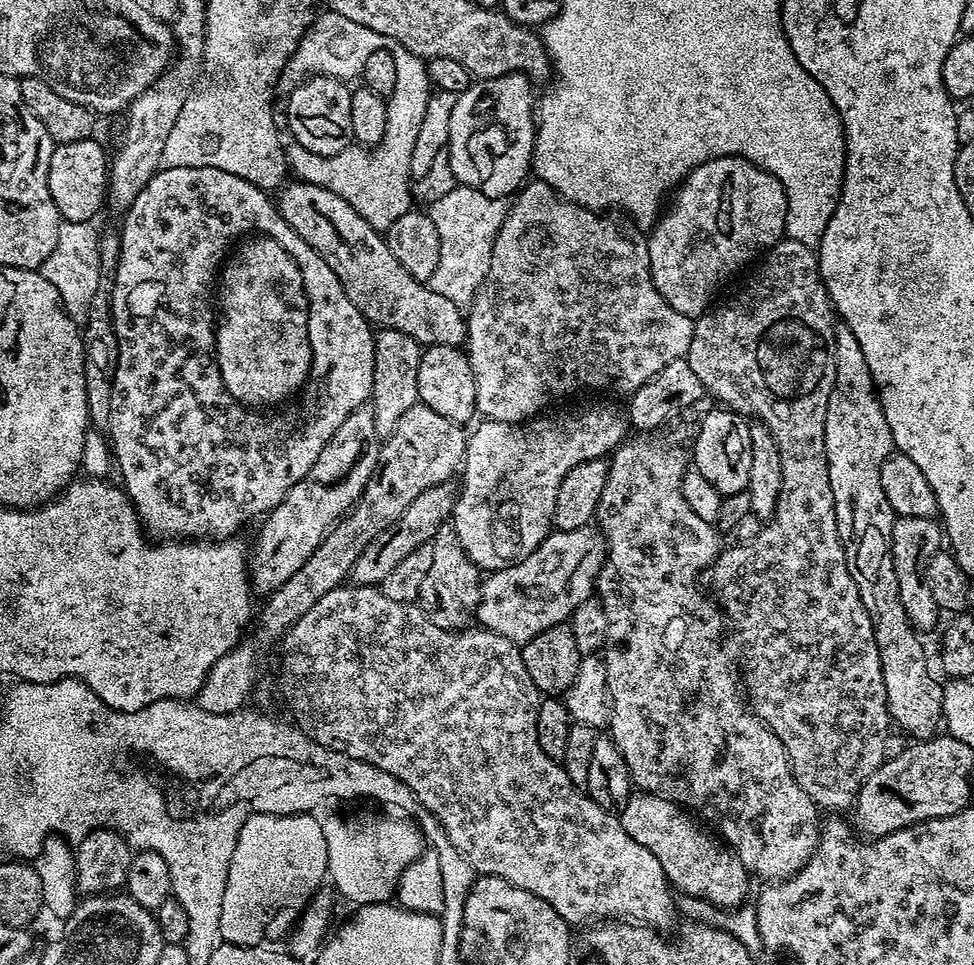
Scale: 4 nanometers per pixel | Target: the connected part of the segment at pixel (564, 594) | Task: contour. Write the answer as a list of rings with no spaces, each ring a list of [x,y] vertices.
[[[589,526],[566,532],[549,531],[546,539],[522,562],[491,573],[481,583],[480,601],[475,614],[479,627],[504,636],[507,640],[513,640],[518,646],[523,646],[538,634],[542,634],[542,630],[568,622],[575,608],[593,595],[596,579],[607,557],[608,542],[599,527]]]

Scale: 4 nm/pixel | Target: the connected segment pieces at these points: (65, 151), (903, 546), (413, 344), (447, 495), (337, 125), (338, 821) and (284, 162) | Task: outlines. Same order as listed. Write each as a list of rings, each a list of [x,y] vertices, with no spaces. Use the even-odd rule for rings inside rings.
[[[93,138],[82,142],[66,142],[56,144],[52,149],[50,158],[50,170],[48,171],[48,185],[50,194],[54,198],[54,206],[60,212],[61,217],[70,223],[82,223],[91,221],[92,215],[106,204],[106,193],[108,190],[108,169],[110,167],[109,153],[104,153],[104,148]]]
[[[897,516],[892,531],[892,557],[898,578],[898,590],[902,606],[906,610],[906,618],[912,623],[913,628],[921,633],[930,631],[935,626],[936,619],[941,619],[942,616],[940,607],[934,602],[934,594],[930,594],[930,586],[926,582],[930,562],[941,548],[942,528],[933,517]]]
[[[380,328],[374,336],[376,353],[374,354],[374,382],[370,403],[374,410],[374,427],[382,438],[396,433],[398,422],[410,406],[420,399],[418,394],[418,362],[422,346],[410,334],[402,334],[393,328]]]
[[[449,482],[427,488],[410,502],[410,506],[386,530],[378,533],[374,539],[362,550],[358,556],[358,562],[354,562],[350,577],[353,585],[370,584],[373,586],[383,585],[384,579],[394,570],[394,566],[405,563],[414,550],[423,544],[431,544],[433,538],[438,534],[438,530],[449,523],[452,519],[452,511],[456,505],[458,488],[455,483]]]
[[[309,75],[289,100],[286,126],[292,131],[291,139],[314,154],[322,156],[334,156],[346,150],[353,143],[350,118],[352,93],[353,89],[343,80]]]
[[[328,816],[321,819],[327,846],[329,881],[332,880],[337,890],[354,906],[389,903],[397,893],[404,870],[425,849],[426,841],[419,825],[397,817],[346,820],[340,816]]]
[[[206,36],[204,39],[203,58],[201,60],[201,70],[192,84],[191,90],[187,94],[186,101],[182,104],[181,113],[178,114],[178,121],[174,122],[174,127],[170,130],[169,137],[166,138],[165,148],[162,150],[160,165],[166,169],[178,168],[208,168],[223,170],[228,174],[234,174],[235,177],[242,178],[267,192],[279,189],[287,179],[289,173],[288,159],[286,157],[284,142],[281,142],[278,136],[278,124],[273,118],[273,106],[275,98],[275,86],[278,78],[287,62],[291,58],[295,48],[291,46],[292,40],[212,40],[212,36]]]

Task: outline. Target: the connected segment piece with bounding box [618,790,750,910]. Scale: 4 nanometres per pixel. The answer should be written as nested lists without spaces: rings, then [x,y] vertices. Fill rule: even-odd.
[[[633,791],[624,809],[618,813],[618,819],[626,834],[630,834],[638,846],[646,846],[646,850],[658,858],[669,885],[677,893],[701,896],[702,899],[717,904],[714,906],[720,910],[737,909],[749,899],[750,873],[742,866],[735,852],[717,839],[707,827],[702,826],[691,811],[675,804],[673,800],[667,800],[653,792]]]

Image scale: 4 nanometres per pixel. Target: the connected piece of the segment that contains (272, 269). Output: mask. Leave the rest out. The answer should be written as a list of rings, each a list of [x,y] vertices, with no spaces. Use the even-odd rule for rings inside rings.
[[[257,235],[244,243],[222,268],[215,353],[229,394],[239,404],[260,410],[263,404],[280,404],[287,396],[295,397],[308,379],[312,368],[308,299],[300,268],[278,242]]]

